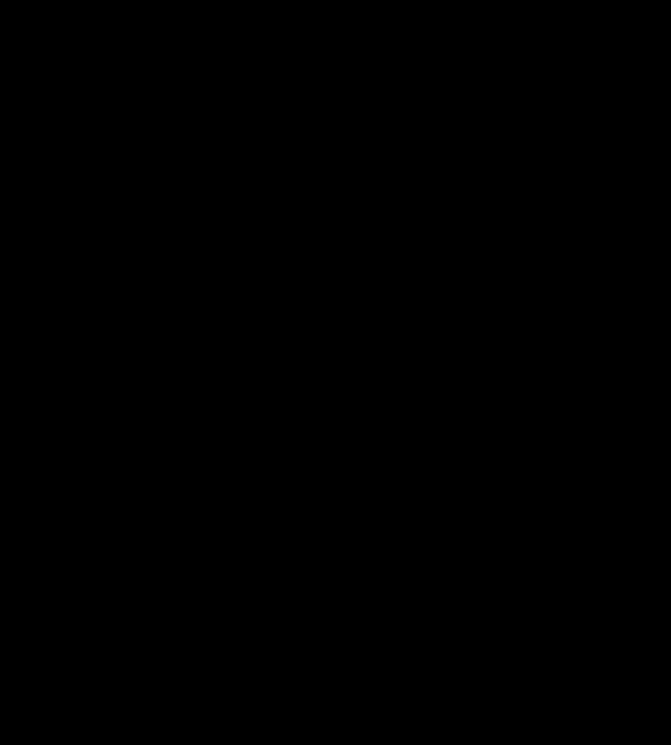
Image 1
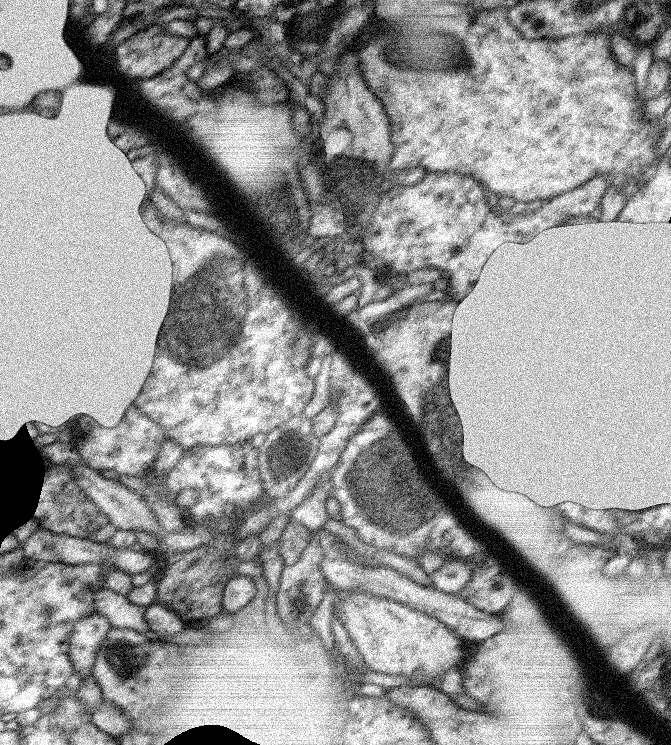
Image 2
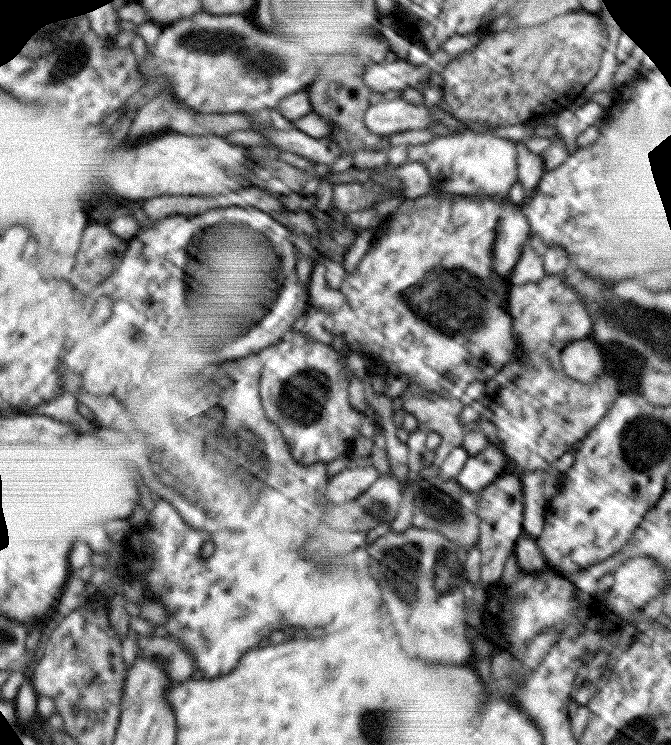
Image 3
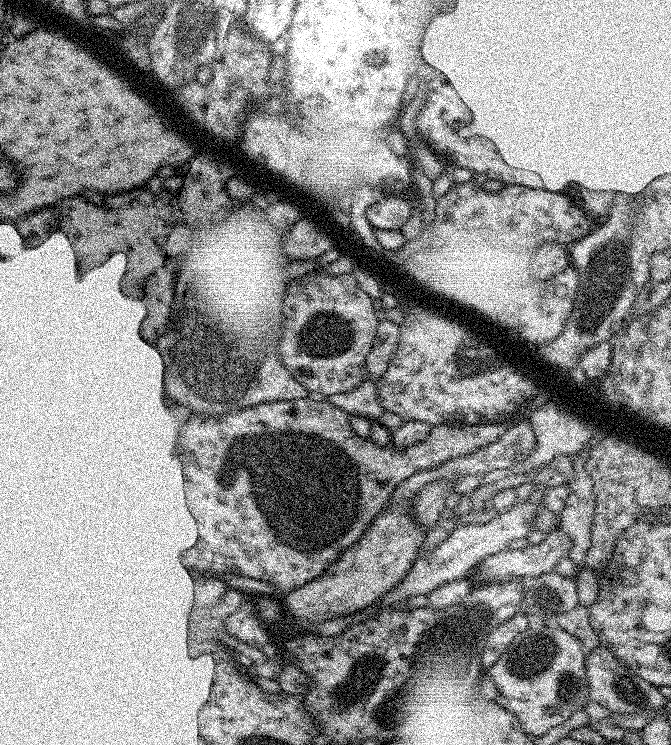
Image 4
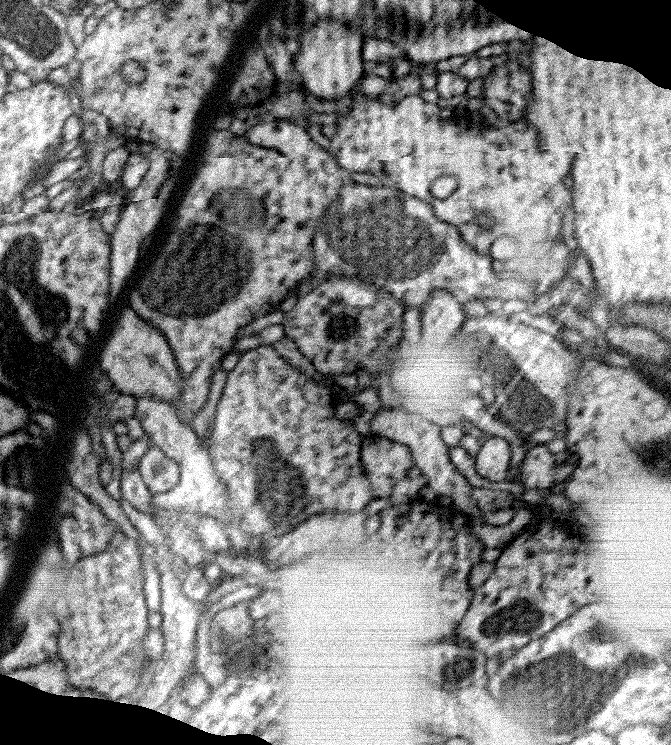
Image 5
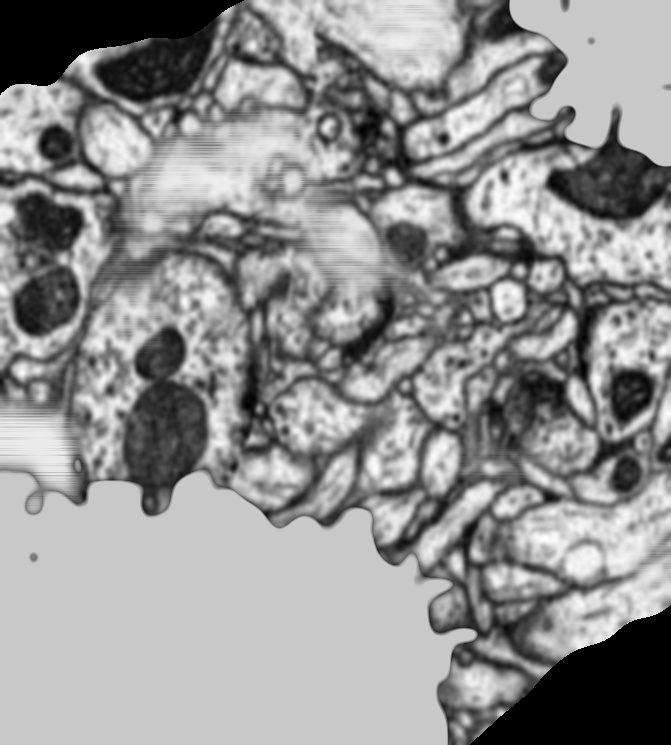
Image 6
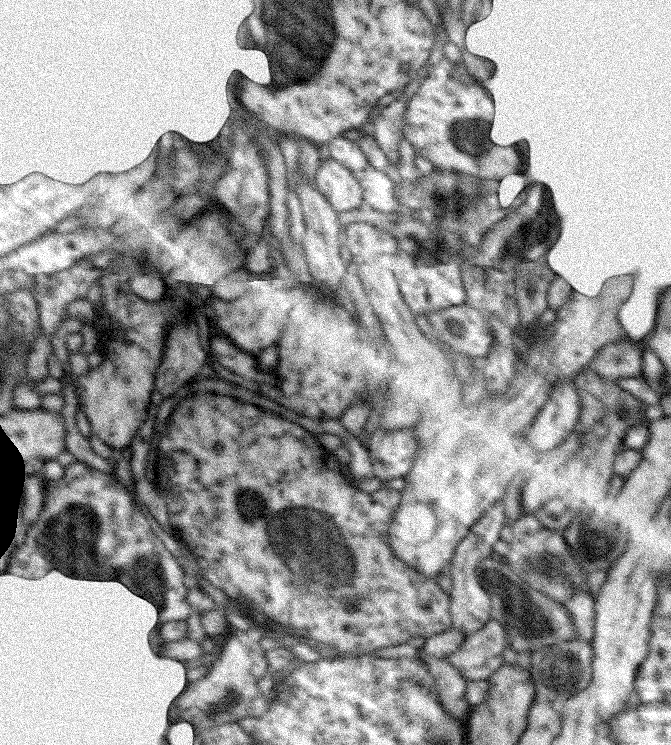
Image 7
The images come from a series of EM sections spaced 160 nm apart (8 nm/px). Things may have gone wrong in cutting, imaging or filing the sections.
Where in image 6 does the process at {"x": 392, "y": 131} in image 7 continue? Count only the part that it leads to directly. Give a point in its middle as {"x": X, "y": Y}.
{"x": 539, "y": 347}

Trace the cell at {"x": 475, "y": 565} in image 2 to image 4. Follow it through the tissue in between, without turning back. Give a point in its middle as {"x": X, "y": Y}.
{"x": 202, "y": 588}

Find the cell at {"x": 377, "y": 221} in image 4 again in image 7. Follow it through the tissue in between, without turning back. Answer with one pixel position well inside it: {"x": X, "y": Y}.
{"x": 339, "y": 185}

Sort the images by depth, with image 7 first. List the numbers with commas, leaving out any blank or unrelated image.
7, 6, 5, 4, 3, 2

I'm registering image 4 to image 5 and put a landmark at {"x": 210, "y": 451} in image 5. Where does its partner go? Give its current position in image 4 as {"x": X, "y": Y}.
{"x": 485, "y": 410}

